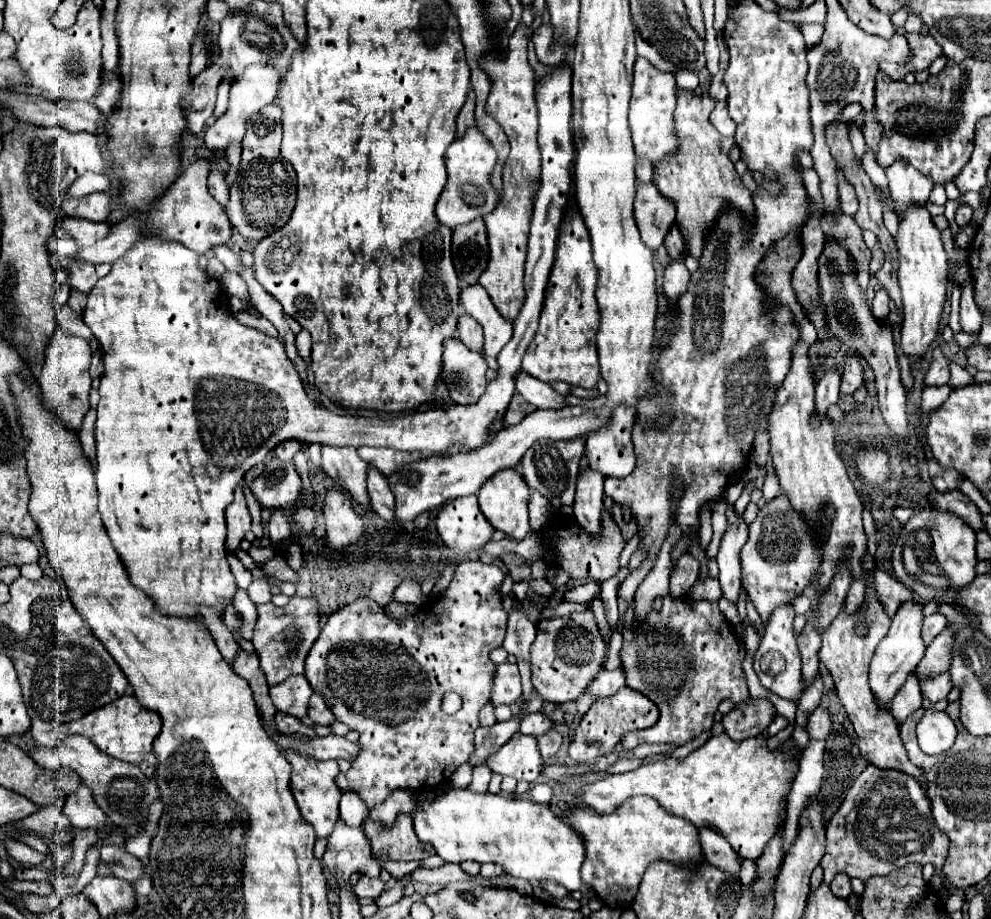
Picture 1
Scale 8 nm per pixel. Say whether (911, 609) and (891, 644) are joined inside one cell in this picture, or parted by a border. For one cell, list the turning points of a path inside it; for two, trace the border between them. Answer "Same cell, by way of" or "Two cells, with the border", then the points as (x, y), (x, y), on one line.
Same cell, by way of (892, 643)

